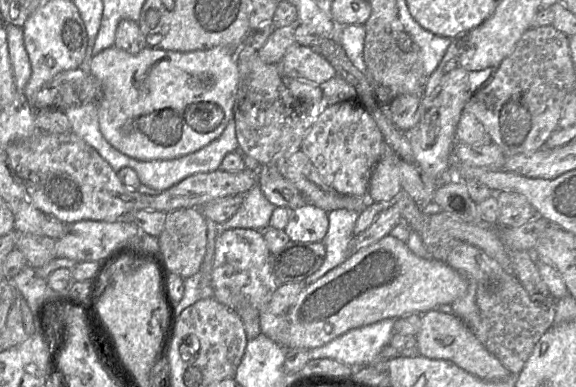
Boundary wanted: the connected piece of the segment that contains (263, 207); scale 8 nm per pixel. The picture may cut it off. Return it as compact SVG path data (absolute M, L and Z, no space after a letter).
M257 184L244 194L243 204L239 210L227 221L219 224L220 233L237 228L263 231L269 225L274 208Z

